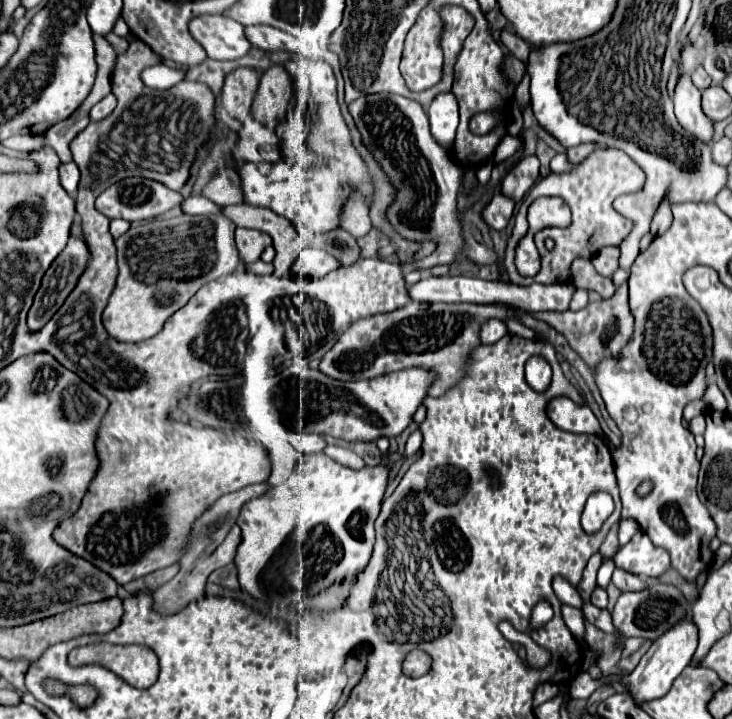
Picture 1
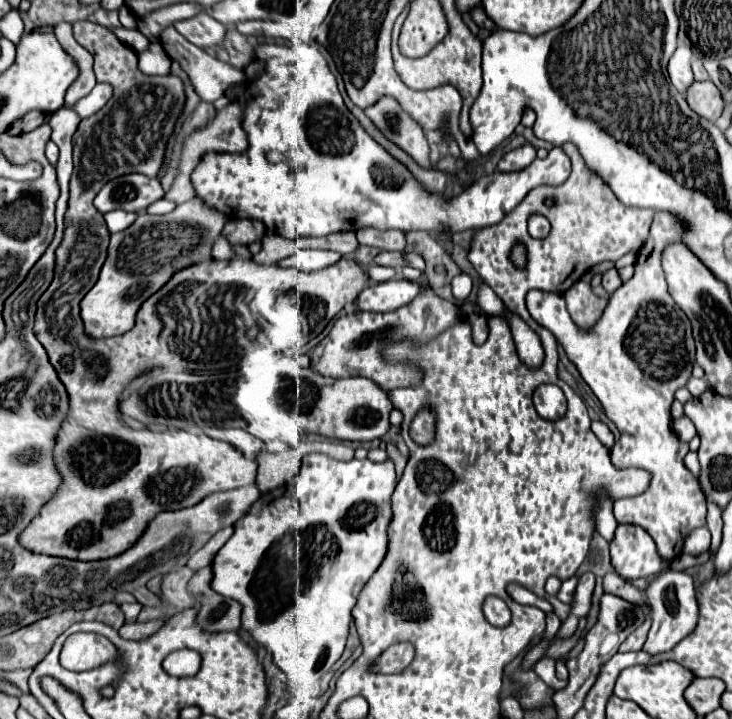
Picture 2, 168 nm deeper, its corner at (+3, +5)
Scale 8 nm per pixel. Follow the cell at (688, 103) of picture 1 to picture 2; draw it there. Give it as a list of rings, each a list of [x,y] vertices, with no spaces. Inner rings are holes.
[[[683,44],[677,46],[675,54],[673,54],[671,60],[669,60],[667,72],[669,72],[671,84],[673,84],[681,94],[685,94],[687,86],[691,86],[691,82],[693,82],[693,72],[691,72],[691,48],[687,48],[687,46],[683,46]]]

